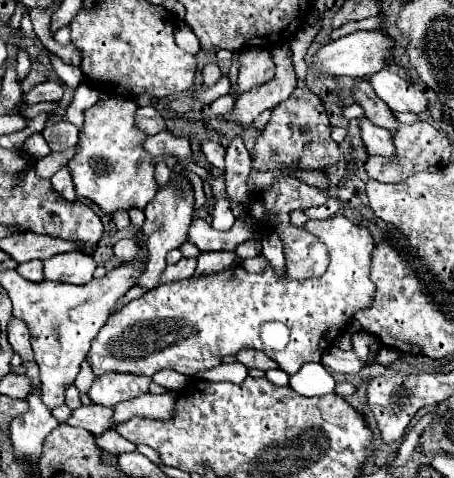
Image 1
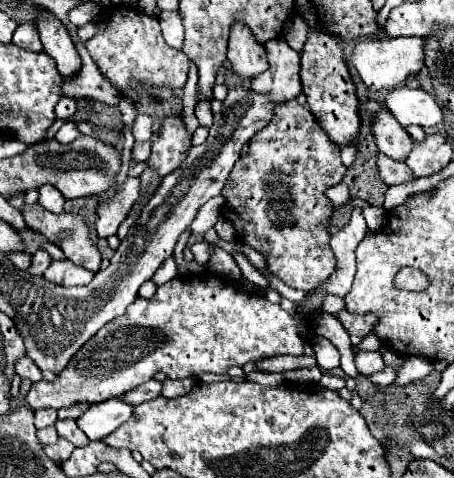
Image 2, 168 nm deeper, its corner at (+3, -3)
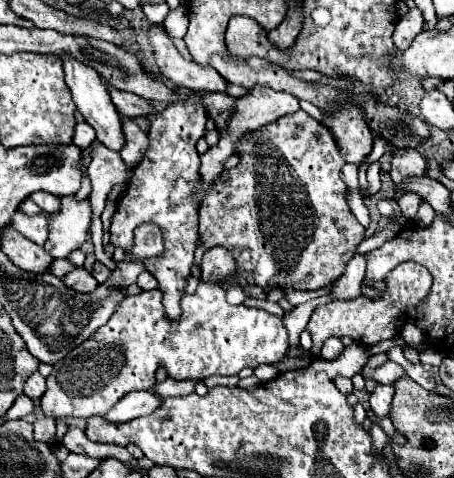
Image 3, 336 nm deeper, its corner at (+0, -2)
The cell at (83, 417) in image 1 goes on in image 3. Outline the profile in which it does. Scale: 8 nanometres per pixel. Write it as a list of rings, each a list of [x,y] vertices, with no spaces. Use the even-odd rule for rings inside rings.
[[[152,390],[148,392],[128,392],[104,418],[108,422],[128,422],[128,420],[134,420],[134,418],[140,418],[140,416],[148,416],[152,414],[154,410],[158,410],[162,404],[160,396],[156,396]]]

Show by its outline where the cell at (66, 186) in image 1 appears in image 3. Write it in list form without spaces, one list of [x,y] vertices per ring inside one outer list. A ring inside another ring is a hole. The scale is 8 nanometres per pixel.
[[[36,192],[36,194],[30,194],[30,198],[44,210],[44,212],[56,212],[60,210],[60,198],[56,198],[54,194],[48,194],[48,192]]]

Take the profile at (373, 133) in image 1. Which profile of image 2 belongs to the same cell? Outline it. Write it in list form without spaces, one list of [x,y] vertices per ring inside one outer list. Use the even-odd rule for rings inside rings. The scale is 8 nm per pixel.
[[[377,153],[377,167],[379,167],[381,179],[387,185],[399,185],[399,183],[413,179],[413,173],[409,171],[409,167],[403,161],[391,159],[385,153]]]

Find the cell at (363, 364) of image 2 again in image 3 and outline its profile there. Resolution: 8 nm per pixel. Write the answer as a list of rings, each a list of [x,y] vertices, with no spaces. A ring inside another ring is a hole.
[[[388,360],[388,362],[384,362],[382,366],[374,368],[372,378],[374,378],[378,384],[394,384],[394,382],[396,382],[398,378],[402,378],[404,374],[406,374],[406,372],[404,372],[404,368],[402,368],[400,364]]]

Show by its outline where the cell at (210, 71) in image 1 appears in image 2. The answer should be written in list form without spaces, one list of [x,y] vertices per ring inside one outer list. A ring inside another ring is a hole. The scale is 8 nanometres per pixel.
[[[211,99],[199,103],[199,105],[195,107],[195,115],[197,115],[197,119],[199,119],[199,125],[209,127],[209,125],[211,125],[211,119],[213,119],[213,113],[211,113]]]

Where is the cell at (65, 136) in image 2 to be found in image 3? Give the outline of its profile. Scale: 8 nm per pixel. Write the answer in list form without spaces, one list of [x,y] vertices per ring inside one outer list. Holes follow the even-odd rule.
[[[82,122],[82,124],[76,126],[76,130],[74,130],[74,144],[78,148],[88,148],[94,140],[96,140],[96,132],[92,130],[90,124]]]

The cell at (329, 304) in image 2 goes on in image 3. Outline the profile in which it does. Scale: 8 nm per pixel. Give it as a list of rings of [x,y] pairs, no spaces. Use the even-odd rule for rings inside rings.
[[[356,254],[348,262],[344,276],[340,276],[336,286],[332,288],[334,300],[352,300],[362,294],[360,284],[364,280],[364,268],[366,268],[366,254]]]

